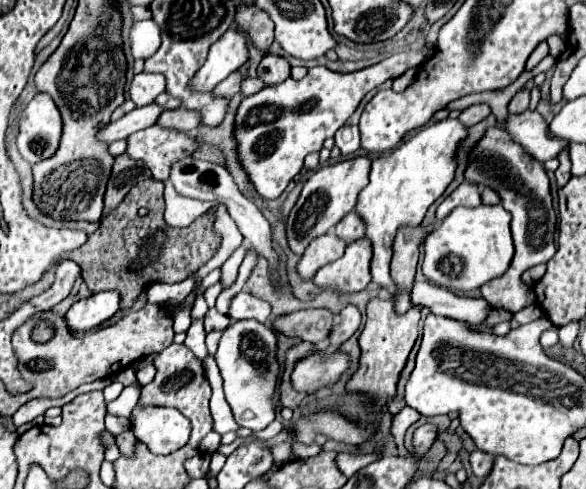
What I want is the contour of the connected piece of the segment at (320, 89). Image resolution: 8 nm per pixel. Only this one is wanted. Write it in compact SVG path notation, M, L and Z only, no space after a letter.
M424 45L420 51L396 53L356 73L334 73L326 67L312 67L300 81L288 77L284 83L264 87L256 95L244 97L236 113L238 155L260 197L276 199L292 177L300 173L304 157L312 151L320 151L324 139L334 137L356 111L362 97L384 81L396 79L408 69L418 67L426 57L428 47L430 45Z

